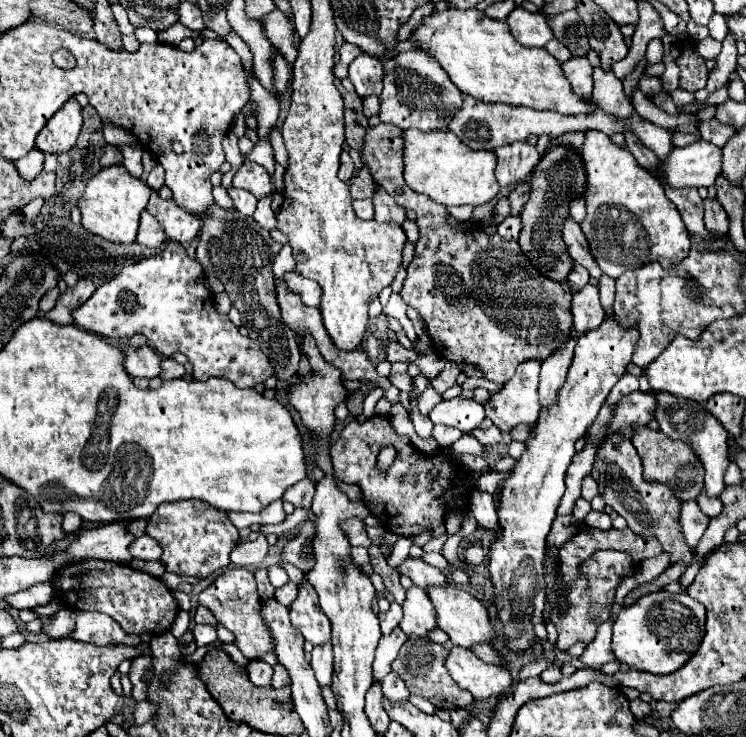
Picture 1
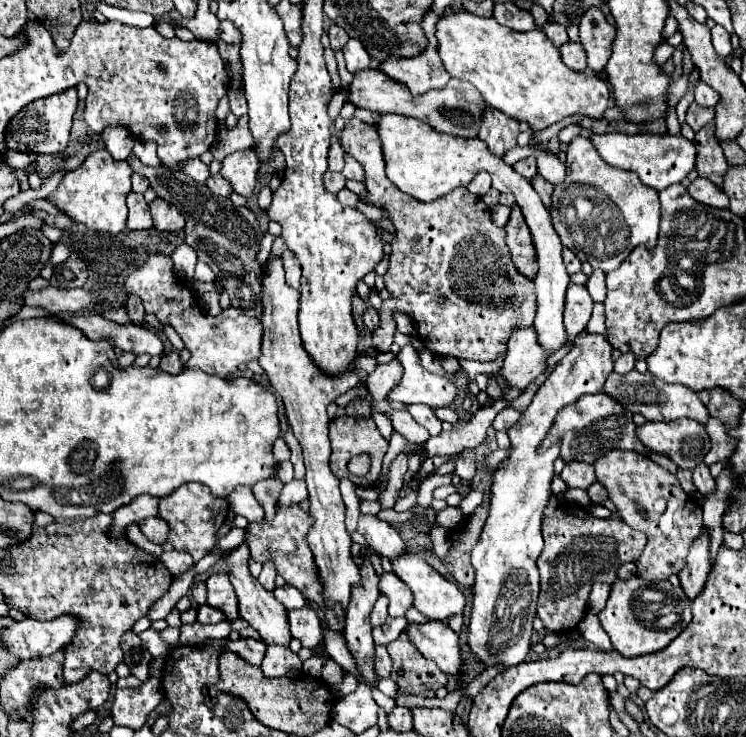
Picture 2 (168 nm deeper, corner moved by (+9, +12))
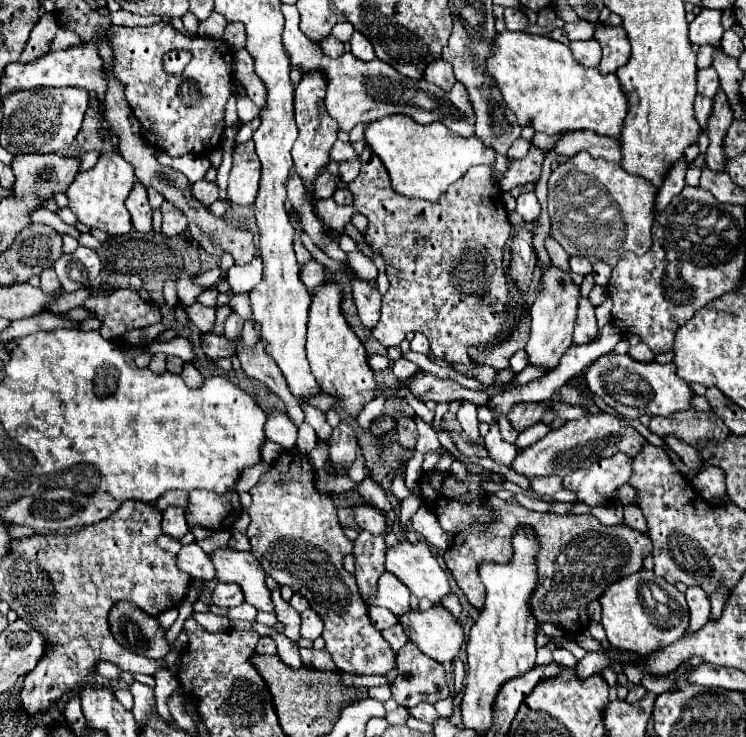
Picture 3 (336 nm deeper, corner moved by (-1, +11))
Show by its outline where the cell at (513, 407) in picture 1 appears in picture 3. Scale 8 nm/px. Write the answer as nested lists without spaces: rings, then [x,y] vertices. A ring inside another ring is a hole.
[[[553,263],[543,269],[539,281],[541,281],[541,293],[535,297],[531,305],[531,337],[525,351],[529,355],[529,365],[541,365],[545,369],[553,369],[573,343],[571,333],[577,317],[579,285],[573,283],[567,271],[555,267]]]

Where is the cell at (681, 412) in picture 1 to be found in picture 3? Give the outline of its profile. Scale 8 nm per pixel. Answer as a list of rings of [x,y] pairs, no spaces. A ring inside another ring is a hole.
[[[605,353],[599,359],[595,359],[587,371],[585,371],[587,385],[591,393],[601,397],[609,407],[617,409],[621,415],[629,417],[641,417],[641,415],[669,415],[673,411],[689,409],[691,407],[691,389],[689,385],[675,373],[675,363],[657,363],[651,361],[643,365],[641,361],[635,361],[633,357],[617,355],[617,353]]]

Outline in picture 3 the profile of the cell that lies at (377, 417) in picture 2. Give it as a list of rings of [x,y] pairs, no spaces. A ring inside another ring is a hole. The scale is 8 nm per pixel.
[[[395,477],[395,481],[391,483],[389,493],[391,493],[395,499],[405,499],[405,497],[409,495],[409,489],[405,487],[405,477]]]

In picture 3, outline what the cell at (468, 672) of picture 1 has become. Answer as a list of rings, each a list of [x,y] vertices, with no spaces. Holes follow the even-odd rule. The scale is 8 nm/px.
[[[433,605],[427,611],[411,609],[397,617],[407,637],[431,659],[445,663],[453,661],[463,645],[463,627],[443,607]]]

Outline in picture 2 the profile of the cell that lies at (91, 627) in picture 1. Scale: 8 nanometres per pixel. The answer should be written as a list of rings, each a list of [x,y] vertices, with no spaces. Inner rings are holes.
[[[59,616],[57,620],[21,620],[3,630],[7,650],[19,660],[49,656],[67,646],[77,632],[77,620],[73,616]]]

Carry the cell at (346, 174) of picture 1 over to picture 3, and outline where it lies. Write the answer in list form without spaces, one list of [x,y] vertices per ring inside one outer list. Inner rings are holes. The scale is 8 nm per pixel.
[[[351,159],[351,161],[343,161],[343,163],[339,163],[341,181],[345,181],[345,183],[353,181],[353,179],[359,175],[359,167],[361,167],[359,159]]]

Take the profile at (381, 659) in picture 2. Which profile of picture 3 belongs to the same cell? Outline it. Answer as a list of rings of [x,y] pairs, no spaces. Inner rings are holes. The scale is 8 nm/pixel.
[[[297,447],[283,449],[279,453],[277,461],[269,467],[267,473],[261,475],[259,483],[249,491],[251,493],[251,505],[247,509],[247,515],[251,517],[251,523],[245,531],[251,543],[251,553],[259,559],[263,571],[273,577],[279,585],[287,585],[293,589],[293,593],[301,593],[307,597],[313,611],[319,613],[319,617],[325,623],[323,639],[325,649],[331,653],[335,667],[345,673],[353,675],[385,675],[389,669],[395,667],[395,653],[383,639],[383,635],[371,625],[367,617],[367,605],[361,599],[361,593],[357,589],[355,577],[345,571],[343,557],[351,553],[353,543],[345,537],[331,495],[319,493],[315,489],[315,469],[307,453],[299,451]]]

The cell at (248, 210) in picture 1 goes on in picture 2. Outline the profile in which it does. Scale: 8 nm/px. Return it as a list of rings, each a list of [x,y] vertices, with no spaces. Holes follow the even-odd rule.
[[[219,174],[211,176],[211,178],[207,180],[207,186],[209,186],[209,190],[211,190],[213,194],[217,194],[217,196],[229,196],[229,194],[233,192],[233,186],[231,186],[223,176],[219,176]]]

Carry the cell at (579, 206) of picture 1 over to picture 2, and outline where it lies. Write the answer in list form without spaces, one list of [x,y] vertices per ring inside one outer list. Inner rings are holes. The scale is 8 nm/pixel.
[[[527,146],[527,156],[535,156],[537,160],[537,166],[539,166],[539,174],[549,180],[551,184],[561,184],[567,176],[567,168],[565,168],[565,162],[561,162],[557,158],[557,154],[553,152],[543,152],[543,150],[537,150],[537,148],[531,148]]]

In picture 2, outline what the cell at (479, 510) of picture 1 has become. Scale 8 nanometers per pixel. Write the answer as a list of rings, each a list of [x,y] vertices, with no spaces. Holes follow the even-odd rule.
[[[463,450],[459,454],[459,460],[455,464],[455,474],[461,480],[473,480],[475,478],[475,450]]]

